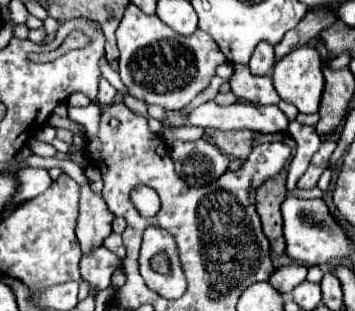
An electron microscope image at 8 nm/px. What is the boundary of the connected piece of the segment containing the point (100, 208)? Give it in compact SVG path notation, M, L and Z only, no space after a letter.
M89 184L81 186L81 210L77 222L77 238L83 254L99 248L103 240L111 234L113 214L105 208L101 196L93 194Z

